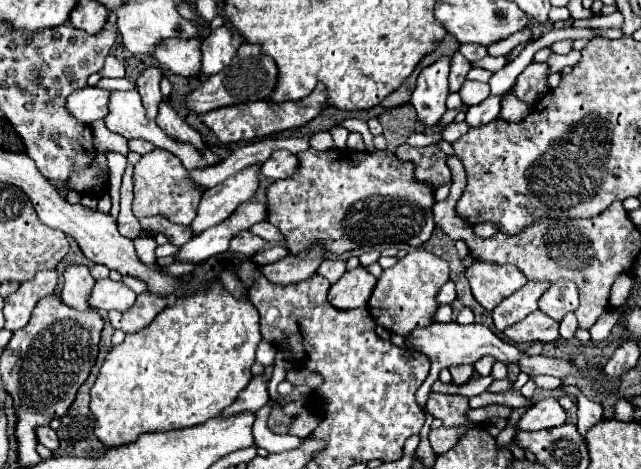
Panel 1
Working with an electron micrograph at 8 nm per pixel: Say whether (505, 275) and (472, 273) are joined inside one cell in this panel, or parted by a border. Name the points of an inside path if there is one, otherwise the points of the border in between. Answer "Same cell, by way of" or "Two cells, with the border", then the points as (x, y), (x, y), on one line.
Same cell, by way of (489, 275)

